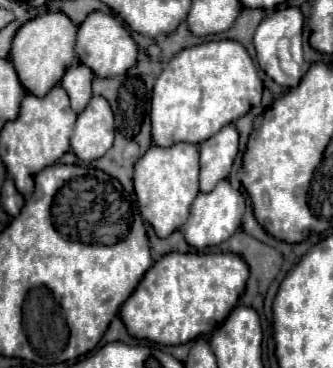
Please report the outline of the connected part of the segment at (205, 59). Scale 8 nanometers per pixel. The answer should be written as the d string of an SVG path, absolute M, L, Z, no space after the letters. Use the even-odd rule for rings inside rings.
M213 40L175 54L159 74L151 98L153 142L173 146L177 142L201 144L221 126L227 126L261 104L263 82L247 50L233 40Z

